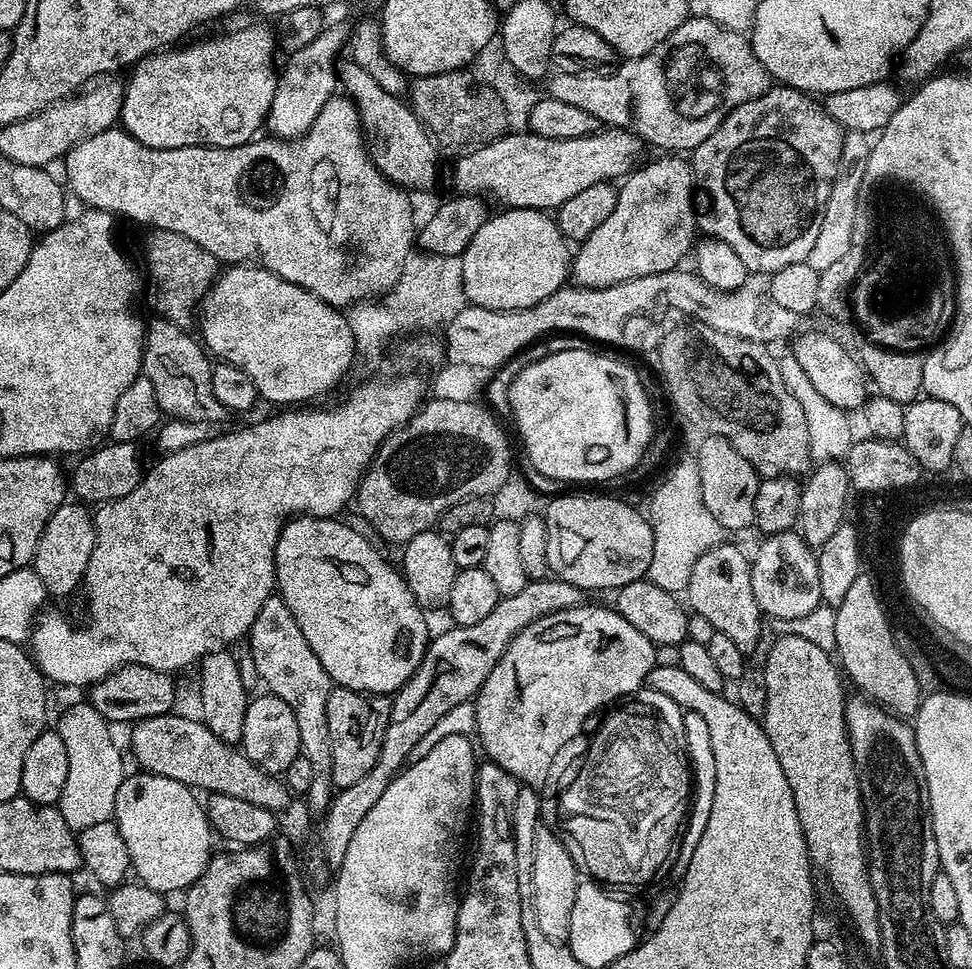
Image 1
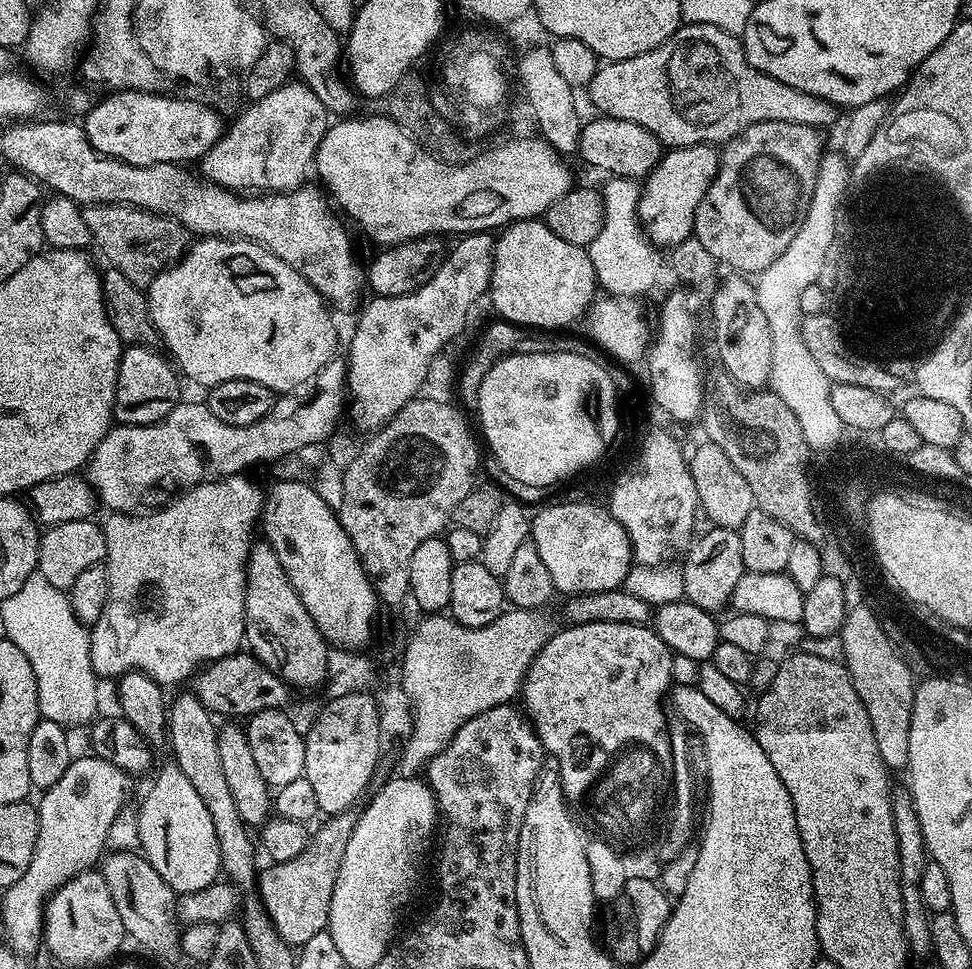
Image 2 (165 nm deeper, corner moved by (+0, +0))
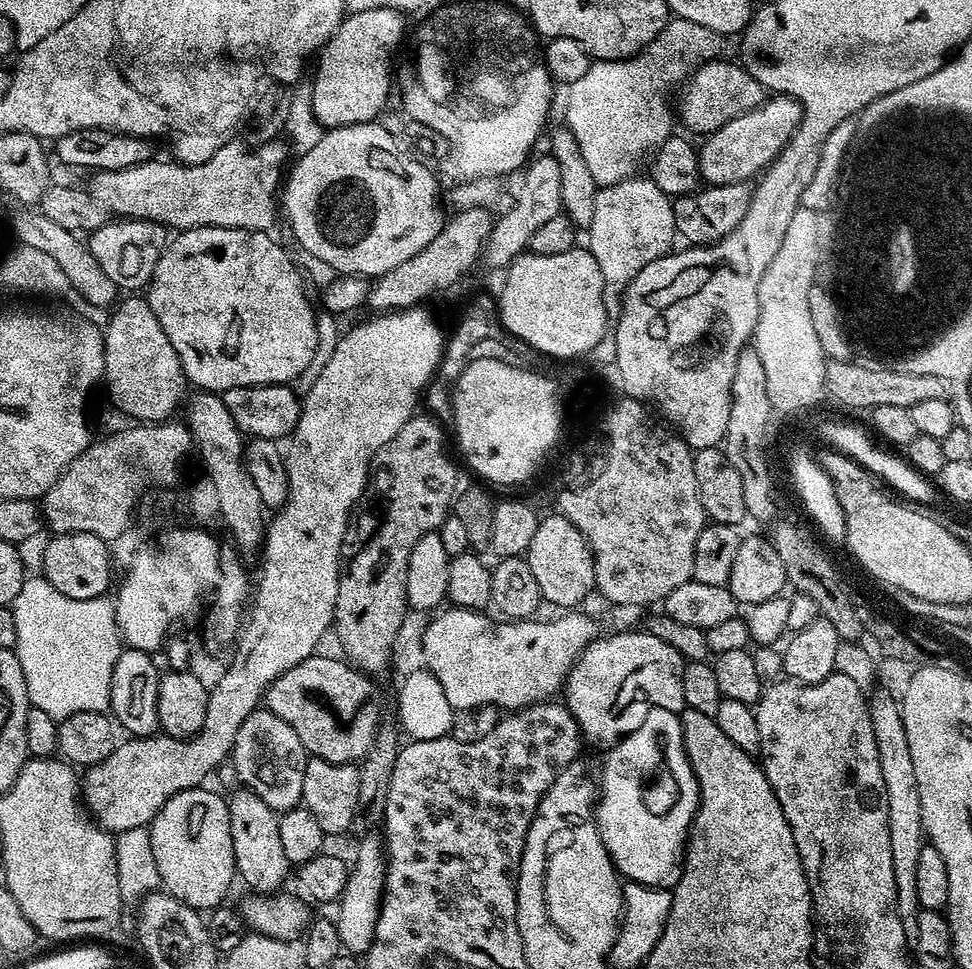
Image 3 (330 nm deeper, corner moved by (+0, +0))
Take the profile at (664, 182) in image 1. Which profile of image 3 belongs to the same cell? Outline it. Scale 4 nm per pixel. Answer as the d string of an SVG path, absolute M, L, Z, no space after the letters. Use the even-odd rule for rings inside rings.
M773 95L763 105L726 122L716 132L707 133L704 145L700 144L699 179L705 185L742 184L759 177L773 158L788 145L800 127L804 112L799 102L790 96Z

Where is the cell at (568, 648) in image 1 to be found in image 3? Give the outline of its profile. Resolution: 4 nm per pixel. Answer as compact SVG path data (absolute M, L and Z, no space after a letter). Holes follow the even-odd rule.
M646 630L616 632L613 636L600 634L584 647L583 654L573 664L562 689L562 700L574 714L585 741L593 740L596 744L611 746L638 729L652 707L676 713L684 711L682 670L685 663L684 657L678 650L674 650L674 646L670 646L670 642L662 642L662 638L654 638L654 634Z

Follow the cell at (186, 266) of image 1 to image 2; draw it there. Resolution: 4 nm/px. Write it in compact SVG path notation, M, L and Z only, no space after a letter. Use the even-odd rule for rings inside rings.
M90 204L83 209L86 230L90 230L92 244L100 247L100 252L109 261L109 265L119 268L132 278L137 285L144 286L165 268L171 268L190 247L190 233L179 220L163 214L134 208L127 204Z

